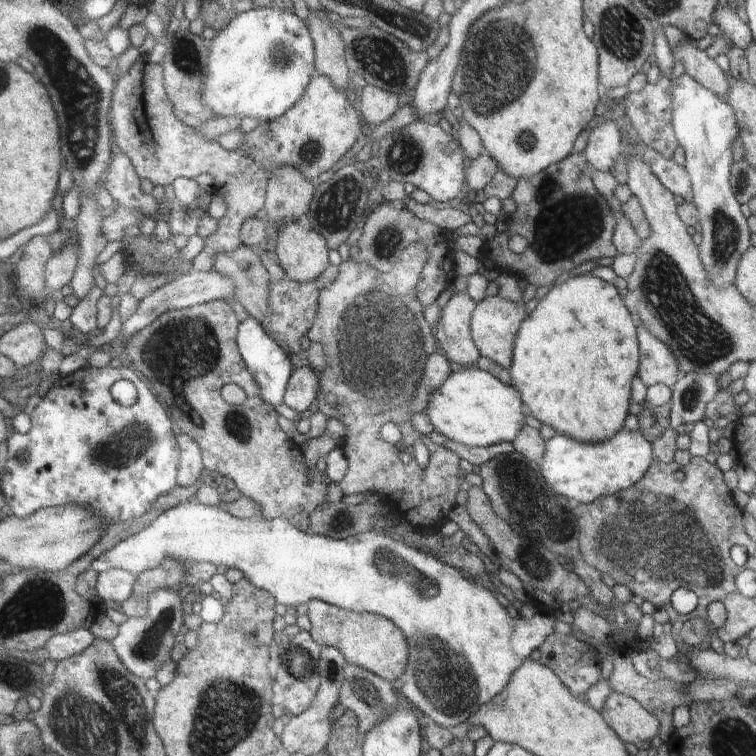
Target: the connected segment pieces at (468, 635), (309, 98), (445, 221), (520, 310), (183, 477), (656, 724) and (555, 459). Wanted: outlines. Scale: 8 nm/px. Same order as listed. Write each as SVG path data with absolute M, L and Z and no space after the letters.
M198 500L177 504L152 520L146 530L124 540L93 563L99 573L112 569L126 569L136 575L162 566L168 558L206 560L220 568L220 564L240 570L256 588L267 590L290 611L298 604L320 599L341 609L385 616L398 624L410 636L409 664L402 677L402 692L407 701L425 715L425 720L444 728L468 722L482 706L500 695L508 686L513 672L539 648L550 634L559 613L539 610L530 619L512 618L490 594L486 586L466 580L456 567L450 566L428 552L411 547L403 540L395 540L379 530L333 539L319 534L302 532L289 520L273 518L240 519L219 506L206 505Z
M142 55L139 60L131 67L117 76L117 89L114 93L113 106L113 130L115 135L115 145L134 162L138 174L141 178L150 180L154 185L173 184L173 181L180 176L188 176L188 179L194 179L190 176L190 166L194 168L192 174L198 174L196 166L200 166L200 172L210 174L214 178L214 188L217 186L217 194L224 197L228 209L226 214L218 219L218 229L205 239L203 249L211 255L216 252L232 253L238 246L242 245L241 226L245 220L254 217L258 210L265 207L266 187L269 184L270 172L278 167L288 164L288 166L296 166L302 176L306 176L308 180L318 178L320 174L324 174L326 170L330 170L356 142L359 138L360 124L358 124L358 114L352 110L352 106L348 106L344 89L338 88L336 84L328 76L314 76L309 84L308 90L302 96L300 102L282 115L280 118L271 121L260 122L254 130L251 130L244 136L242 144L234 152L224 150L218 141L206 140L200 134L183 122L176 118L174 106L166 94L164 88L164 62L150 62L148 55Z
M406 196L403 201L408 210L417 218L436 224L444 231L456 232L459 227L471 220L471 213L468 213L466 209L449 207L438 209L430 203L419 203L409 196Z
M500 294L484 297L472 312L470 320L471 337L482 357L498 362L504 370L509 370L513 364L513 347L520 332L521 324L527 317L526 304L522 301L512 302L502 298Z
M178 433L178 444L181 445L181 464L177 475L177 486L192 486L202 477L205 469L201 458L200 447L184 433Z
M612 692L606 698L602 716L613 725L614 732L622 740L639 746L641 750L648 749L647 745L654 736L663 736L658 716L654 716L641 701L622 693Z
M622 429L606 442L584 444L570 436L556 433L546 441L544 456L540 460L541 471L546 482L566 500L577 504L590 504L601 496L615 495L640 482L652 467L652 447L650 441L639 430Z

